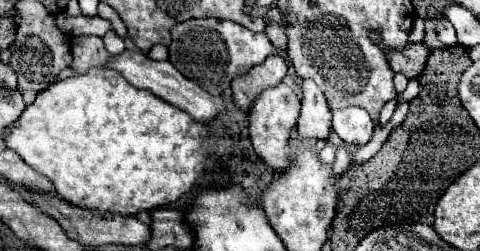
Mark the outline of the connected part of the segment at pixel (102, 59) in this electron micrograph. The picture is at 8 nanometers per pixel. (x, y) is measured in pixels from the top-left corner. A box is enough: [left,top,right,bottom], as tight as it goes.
[71,36,111,74]

